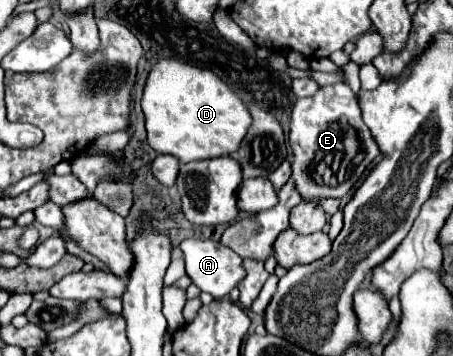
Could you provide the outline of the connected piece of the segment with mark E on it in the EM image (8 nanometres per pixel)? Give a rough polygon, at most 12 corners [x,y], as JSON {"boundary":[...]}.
{"boundary":[[345,82],[299,98],[293,180],[343,198],[379,156]]}

